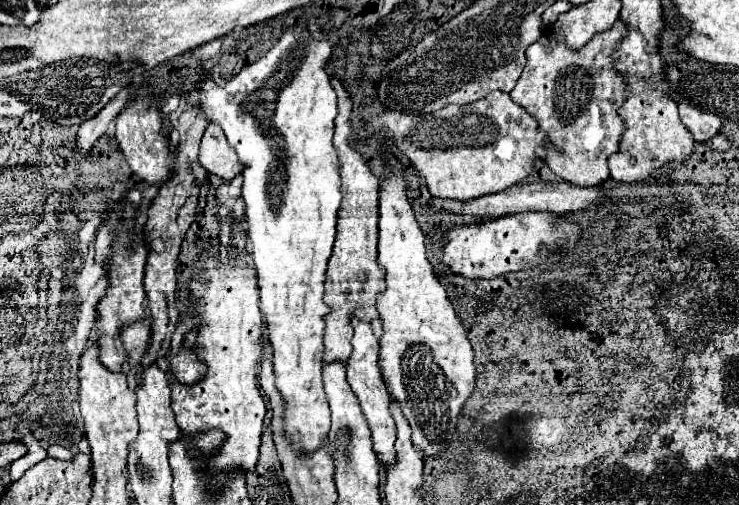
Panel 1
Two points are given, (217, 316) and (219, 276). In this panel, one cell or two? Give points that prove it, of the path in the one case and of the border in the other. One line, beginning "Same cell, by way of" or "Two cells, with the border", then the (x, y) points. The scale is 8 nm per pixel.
Same cell, by way of (213, 312)

